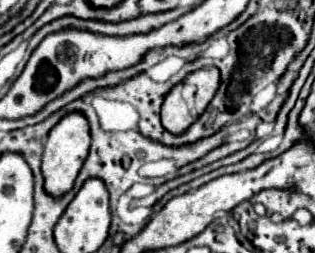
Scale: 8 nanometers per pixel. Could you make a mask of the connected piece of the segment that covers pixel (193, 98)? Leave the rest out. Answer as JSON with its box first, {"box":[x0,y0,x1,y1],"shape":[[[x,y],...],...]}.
{"box":[162,68,220,134],"shape":[[[200,68],[190,72],[184,82],[176,84],[164,98],[162,104],[162,124],[168,132],[180,134],[184,132],[200,112],[210,104],[220,86],[218,68]]]}

